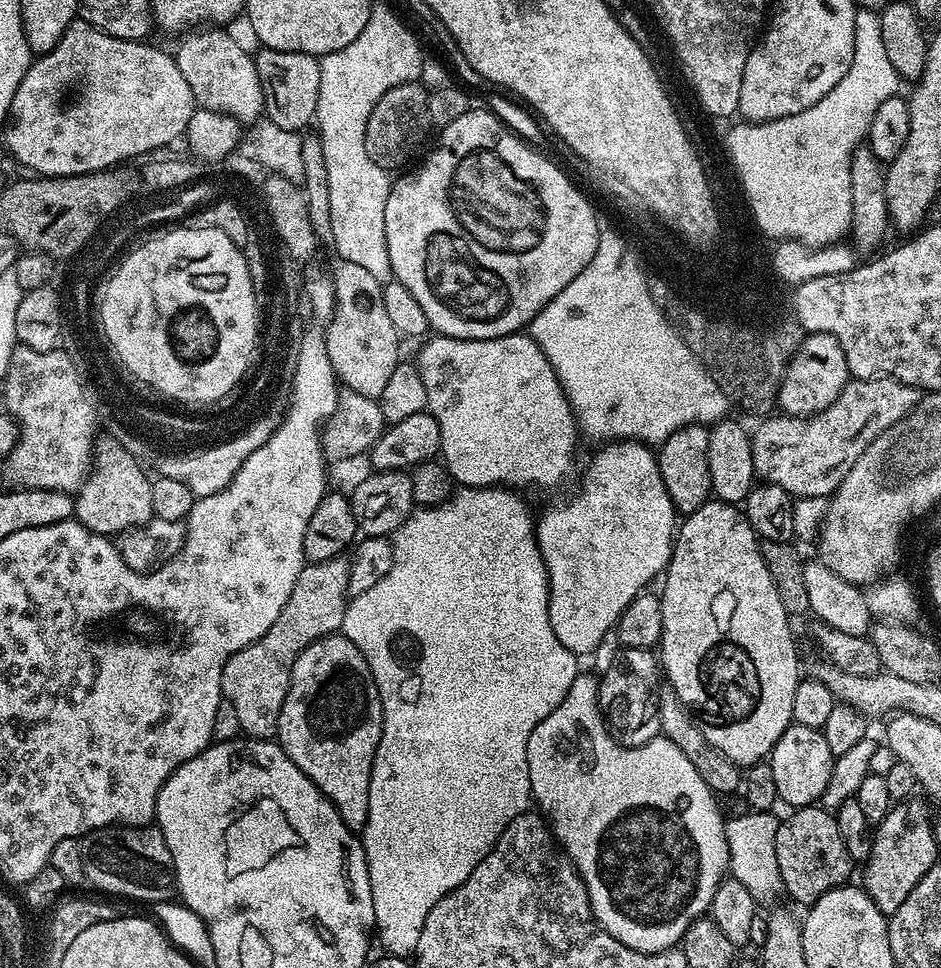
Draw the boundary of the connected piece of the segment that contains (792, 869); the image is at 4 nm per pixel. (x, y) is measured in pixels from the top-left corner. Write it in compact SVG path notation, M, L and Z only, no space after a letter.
M809 806L798 808L787 813L789 816L779 821L777 837L774 838L774 851L777 855L778 870L780 871L779 883L783 891L788 891L801 906L813 904L826 890L834 890L840 885L849 883L848 876L854 868L850 854L846 854L846 842L842 842L842 830L838 830L835 815L823 806Z

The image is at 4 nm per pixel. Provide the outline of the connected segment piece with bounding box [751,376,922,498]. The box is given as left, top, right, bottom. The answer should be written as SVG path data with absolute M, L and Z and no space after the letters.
M876 376L872 380L849 379L848 385L838 394L838 398L824 412L815 416L801 418L775 414L764 420L751 433L752 458L757 477L763 483L782 486L793 498L828 498L840 487L854 462L890 426L894 426L906 414L916 409L922 395L921 389L903 384L901 380L892 380L888 376Z

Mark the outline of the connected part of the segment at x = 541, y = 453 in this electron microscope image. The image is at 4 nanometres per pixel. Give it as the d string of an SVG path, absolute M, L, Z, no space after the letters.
M518 331L485 340L455 340L452 336L436 334L423 344L418 369L428 395L426 408L438 422L439 455L457 485L469 488L507 486L512 490L552 488L571 474L578 437L576 416L559 376L531 335Z

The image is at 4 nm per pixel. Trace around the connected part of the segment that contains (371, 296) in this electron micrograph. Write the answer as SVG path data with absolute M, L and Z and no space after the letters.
M333 259L330 275L335 286L335 314L325 327L327 357L337 379L351 392L379 399L401 361L402 337L387 314L383 281L371 276L363 266L345 259Z

